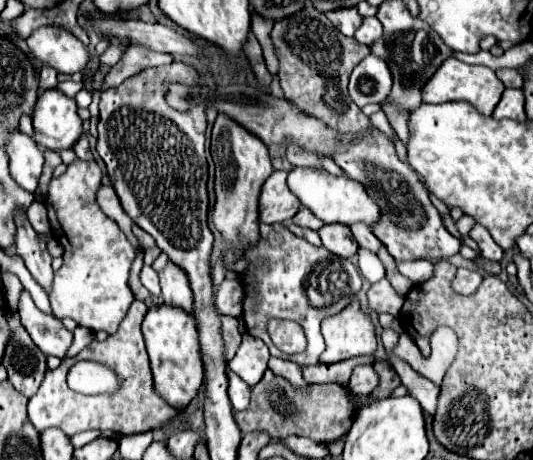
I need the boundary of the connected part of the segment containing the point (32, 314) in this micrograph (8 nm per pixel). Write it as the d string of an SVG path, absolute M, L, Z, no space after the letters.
M22 291L18 303L18 315L24 329L30 333L32 341L44 355L54 355L64 359L68 347L72 345L72 331L68 331L60 319L54 315L42 313L28 291Z

